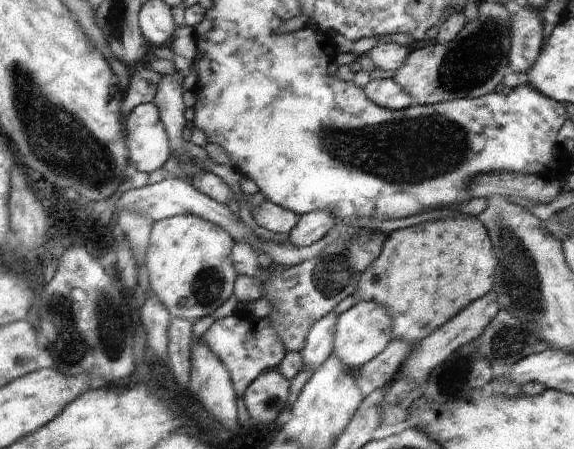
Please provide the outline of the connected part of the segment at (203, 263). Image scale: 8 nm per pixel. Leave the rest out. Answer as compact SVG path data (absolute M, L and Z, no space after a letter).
M191 213L157 220L152 225L145 267L155 297L171 317L183 317L195 323L221 307L231 294L237 273L231 257L235 241L219 225Z

